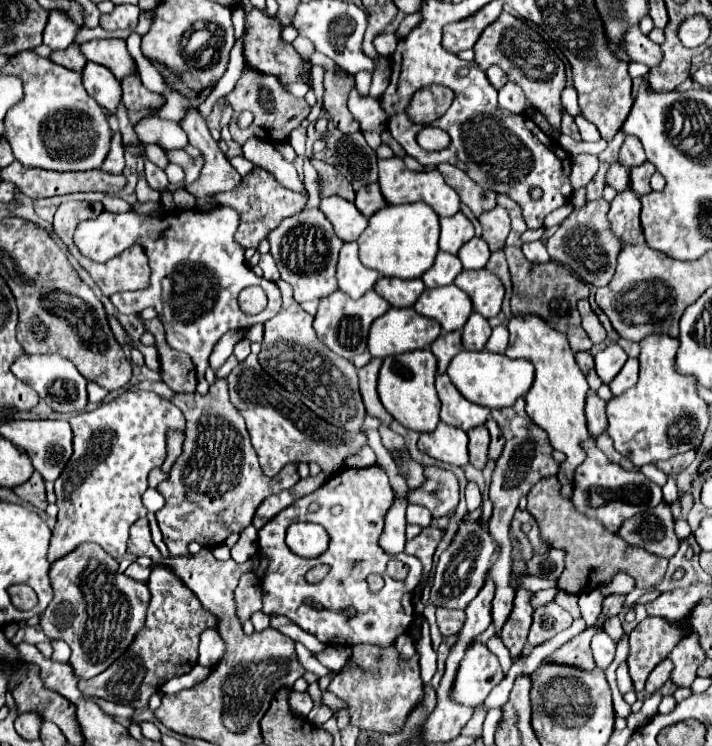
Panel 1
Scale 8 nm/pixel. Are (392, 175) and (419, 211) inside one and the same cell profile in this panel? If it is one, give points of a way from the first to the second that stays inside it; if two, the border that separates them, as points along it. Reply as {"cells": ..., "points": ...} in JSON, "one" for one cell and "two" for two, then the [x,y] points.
{"cells":"two","points":[[387,205],[402,205],[422,201],[426,202],[436,214],[439,214],[439,217]]}

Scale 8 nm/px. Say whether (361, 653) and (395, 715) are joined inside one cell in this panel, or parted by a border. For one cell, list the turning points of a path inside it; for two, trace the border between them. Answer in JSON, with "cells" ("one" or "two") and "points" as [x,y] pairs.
{"cells":"one","points":[[381,682]]}

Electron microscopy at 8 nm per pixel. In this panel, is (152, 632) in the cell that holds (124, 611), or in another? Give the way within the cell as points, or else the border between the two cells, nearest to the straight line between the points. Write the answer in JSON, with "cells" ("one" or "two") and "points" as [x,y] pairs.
{"cells":"two","points":[[109,668],[124,654],[145,626],[149,599],[151,599],[147,582]]}

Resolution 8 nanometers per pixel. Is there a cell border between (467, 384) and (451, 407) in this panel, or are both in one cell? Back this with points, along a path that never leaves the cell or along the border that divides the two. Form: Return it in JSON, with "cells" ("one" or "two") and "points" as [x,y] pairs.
{"cells":"two","points":[[446,372],[451,378],[452,384],[458,388],[460,394],[466,400],[491,409]]}

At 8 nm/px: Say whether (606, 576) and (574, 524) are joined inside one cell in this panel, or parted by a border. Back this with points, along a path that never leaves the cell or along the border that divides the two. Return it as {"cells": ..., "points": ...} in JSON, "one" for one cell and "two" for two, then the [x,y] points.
{"cells":"one","points":[[591,552]]}

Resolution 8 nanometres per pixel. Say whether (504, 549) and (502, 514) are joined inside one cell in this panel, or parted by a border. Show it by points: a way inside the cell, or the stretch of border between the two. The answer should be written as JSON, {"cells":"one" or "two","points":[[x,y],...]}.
{"cells":"one","points":[[501,532]]}

